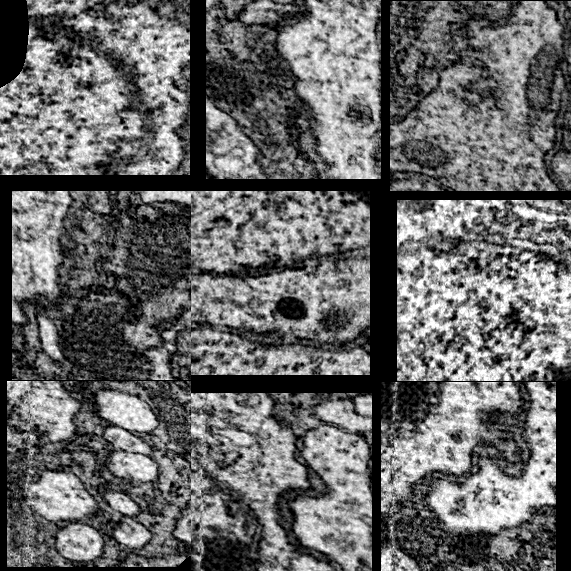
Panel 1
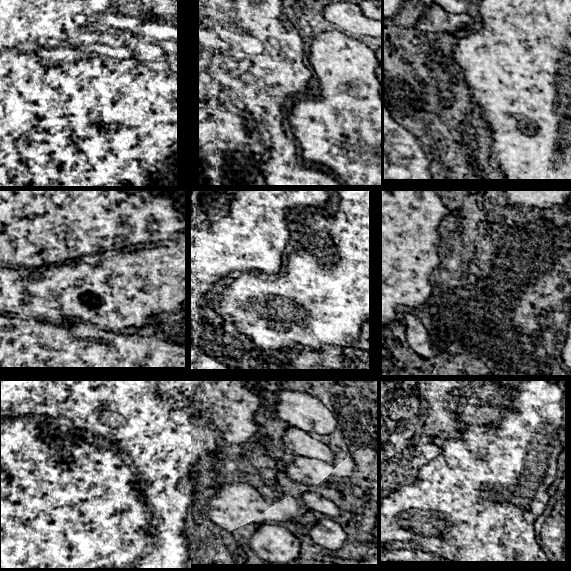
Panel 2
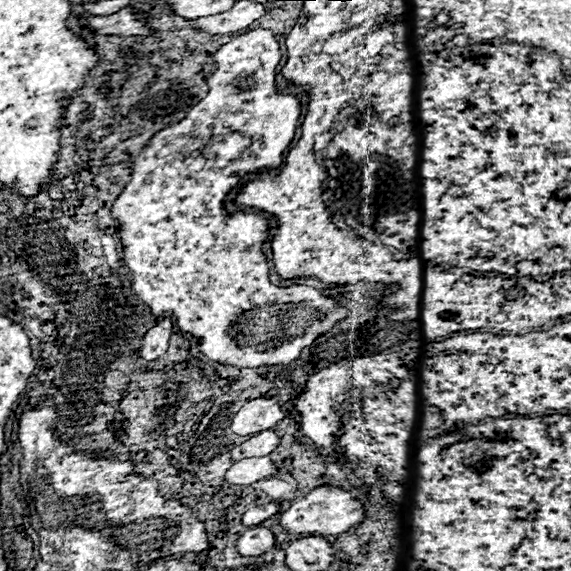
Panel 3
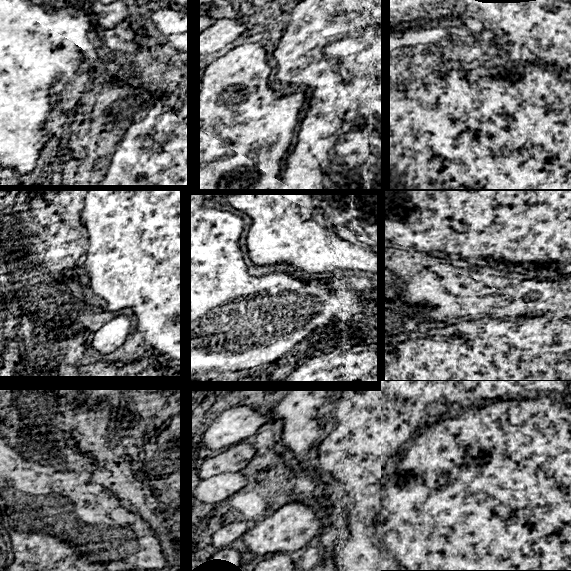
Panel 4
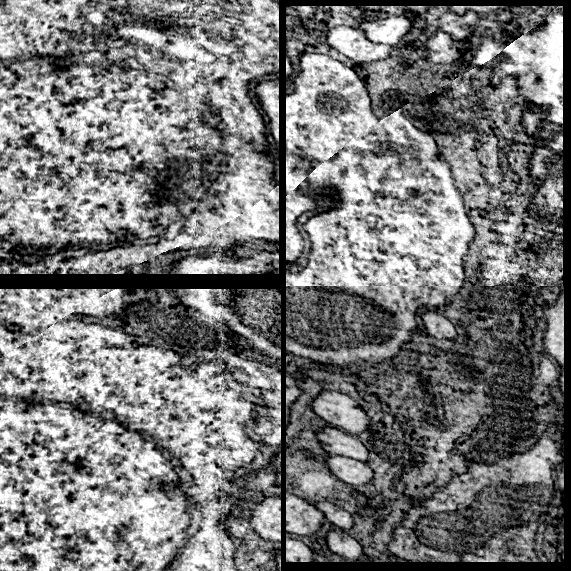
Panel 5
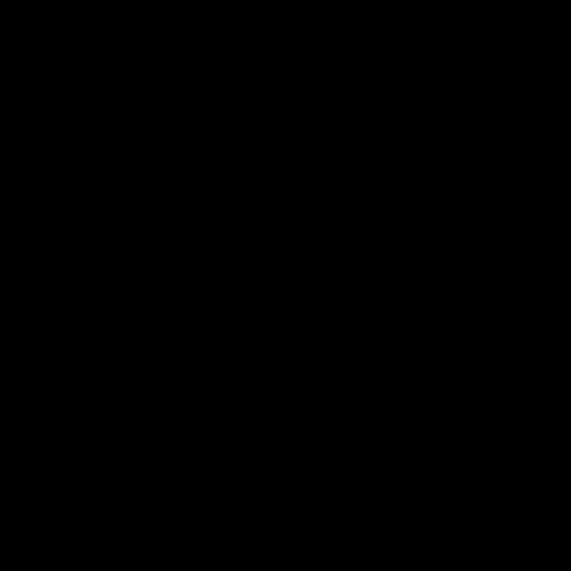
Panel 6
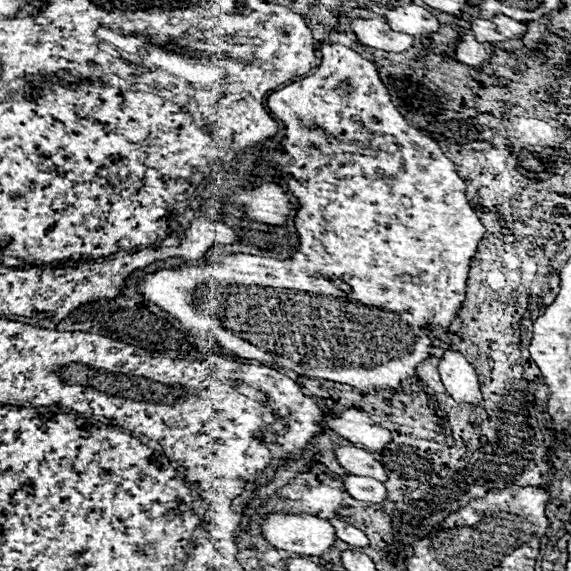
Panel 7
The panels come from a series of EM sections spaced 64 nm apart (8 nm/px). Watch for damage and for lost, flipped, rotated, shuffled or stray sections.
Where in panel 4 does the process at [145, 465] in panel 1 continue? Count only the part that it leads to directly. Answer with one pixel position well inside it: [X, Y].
[210, 492]

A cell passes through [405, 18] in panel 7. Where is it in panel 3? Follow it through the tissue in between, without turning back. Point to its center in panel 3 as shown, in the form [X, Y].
[191, 7]

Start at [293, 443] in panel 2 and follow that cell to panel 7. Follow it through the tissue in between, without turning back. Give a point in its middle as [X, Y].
[356, 460]

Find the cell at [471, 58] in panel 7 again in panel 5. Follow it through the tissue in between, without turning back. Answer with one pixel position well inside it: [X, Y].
[441, 49]

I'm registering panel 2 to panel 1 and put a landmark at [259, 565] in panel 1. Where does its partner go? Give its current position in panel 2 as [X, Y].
[271, 175]

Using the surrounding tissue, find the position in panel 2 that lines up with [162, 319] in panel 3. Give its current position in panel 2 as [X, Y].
[414, 319]

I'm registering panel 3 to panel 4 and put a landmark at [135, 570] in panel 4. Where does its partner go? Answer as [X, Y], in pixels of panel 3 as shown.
[169, 560]

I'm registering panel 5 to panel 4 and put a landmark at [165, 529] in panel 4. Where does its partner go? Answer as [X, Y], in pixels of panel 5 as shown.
[384, 511]

